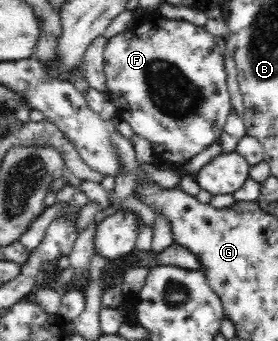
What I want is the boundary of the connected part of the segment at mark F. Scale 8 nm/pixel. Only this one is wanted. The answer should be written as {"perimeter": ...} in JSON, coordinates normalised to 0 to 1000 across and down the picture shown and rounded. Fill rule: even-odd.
{"perimeter":[[[568,50],[547,85],[482,76],[388,117],[371,196],[381,276],[417,308],[435,349],[468,364],[486,393],[540,413],[561,455],[590,455],[590,472],[619,478],[691,466],[788,413],[827,331],[831,282],[806,205],[813,152],[806,109],[759,103],[737,79],[705,79],[683,62]]]}

